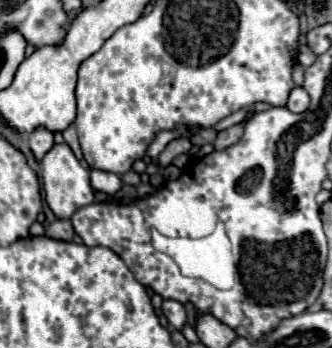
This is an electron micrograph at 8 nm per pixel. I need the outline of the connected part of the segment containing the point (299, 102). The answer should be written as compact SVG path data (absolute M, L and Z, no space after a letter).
M301 86L293 88L293 92L289 94L287 108L291 112L305 112L309 108L309 94L305 92L305 88L301 88Z

